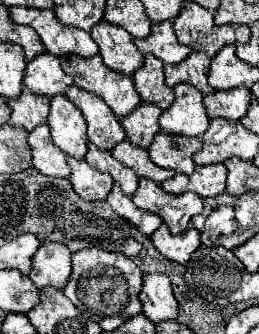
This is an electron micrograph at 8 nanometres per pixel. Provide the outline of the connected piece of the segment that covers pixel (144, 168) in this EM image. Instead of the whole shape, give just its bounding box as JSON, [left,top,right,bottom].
[112,140,176,184]

